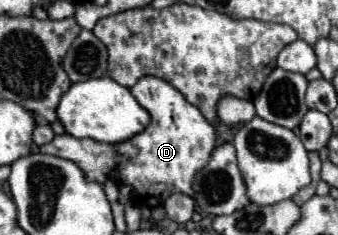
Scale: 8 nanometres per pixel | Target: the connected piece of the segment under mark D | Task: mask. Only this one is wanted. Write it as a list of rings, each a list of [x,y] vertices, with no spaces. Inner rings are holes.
[[[141,77],[131,95],[137,103],[149,111],[151,123],[131,139],[121,143],[99,143],[93,139],[77,139],[69,133],[55,135],[51,143],[41,145],[41,153],[63,157],[83,169],[87,181],[105,185],[107,179],[117,185],[133,187],[131,203],[137,207],[159,207],[169,195],[183,193],[193,197],[195,173],[207,165],[211,151],[215,149],[215,129],[207,123],[201,111],[191,105],[175,87],[159,77]]]

